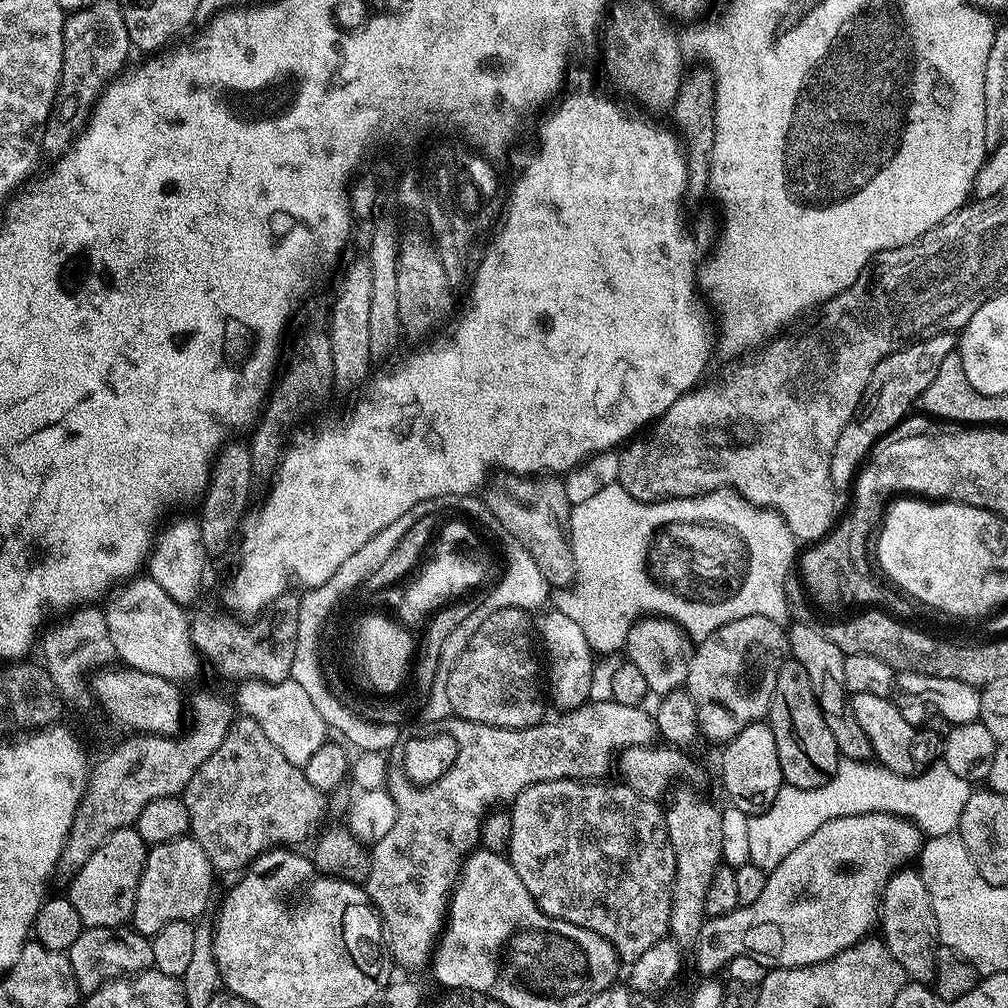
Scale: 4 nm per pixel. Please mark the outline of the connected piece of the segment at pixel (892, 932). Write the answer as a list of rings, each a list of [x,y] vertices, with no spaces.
[[[901,870],[886,882],[878,924],[881,929],[884,927],[883,942],[902,966],[905,977],[912,982],[931,985],[936,979],[936,949],[940,935],[930,902],[930,890],[926,890],[926,882],[922,882],[919,871]]]

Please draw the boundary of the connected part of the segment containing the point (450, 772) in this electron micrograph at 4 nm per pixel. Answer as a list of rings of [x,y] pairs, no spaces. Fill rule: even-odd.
[[[597,700],[581,706],[581,708],[573,708],[565,711],[564,716],[560,716],[557,720],[551,718],[545,719],[539,724],[535,724],[533,728],[499,728],[498,726],[486,726],[478,722],[470,722],[469,720],[461,720],[452,718],[447,721],[446,732],[451,735],[457,742],[457,757],[454,758],[453,765],[440,778],[432,784],[423,786],[412,783],[407,774],[404,772],[404,757],[400,754],[392,754],[388,756],[388,783],[386,785],[390,798],[394,798],[394,810],[396,817],[394,818],[394,826],[390,826],[390,831],[380,839],[377,844],[371,845],[370,855],[370,874],[368,875],[368,883],[366,891],[368,899],[372,901],[372,907],[380,916],[380,929],[384,935],[384,947],[387,955],[396,964],[401,964],[404,968],[424,968],[429,967],[430,961],[435,953],[436,945],[440,939],[440,933],[444,931],[445,923],[448,919],[448,906],[452,898],[452,893],[456,891],[456,882],[460,879],[460,874],[464,866],[464,861],[477,851],[480,844],[480,824],[489,812],[493,811],[497,806],[507,805],[515,800],[518,794],[522,794],[522,790],[526,790],[532,784],[538,782],[546,782],[547,780],[582,780],[585,782],[596,782],[604,776],[608,771],[613,771],[614,761],[618,754],[622,753],[626,748],[635,748],[637,746],[648,746],[653,743],[652,736],[657,735],[656,722],[651,715],[644,713],[645,709],[640,706],[622,706],[617,700]]]

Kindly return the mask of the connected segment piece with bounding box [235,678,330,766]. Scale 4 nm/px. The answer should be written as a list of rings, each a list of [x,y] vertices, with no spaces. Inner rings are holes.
[[[248,678],[244,685],[236,692],[235,703],[240,703],[239,711],[248,716],[290,758],[290,762],[303,765],[318,746],[322,746],[329,739],[330,729],[325,724],[322,714],[318,714],[314,702],[310,702],[310,697],[306,695],[306,690],[298,686],[298,682],[291,678],[269,682],[259,678]]]

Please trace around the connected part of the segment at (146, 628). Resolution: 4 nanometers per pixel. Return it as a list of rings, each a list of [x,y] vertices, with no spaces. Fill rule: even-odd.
[[[150,578],[140,579],[127,581],[107,601],[108,608],[103,609],[110,642],[114,642],[119,663],[146,674],[158,674],[158,678],[185,682],[199,674],[202,661],[201,653],[192,642],[189,613],[174,602],[158,582]]]

